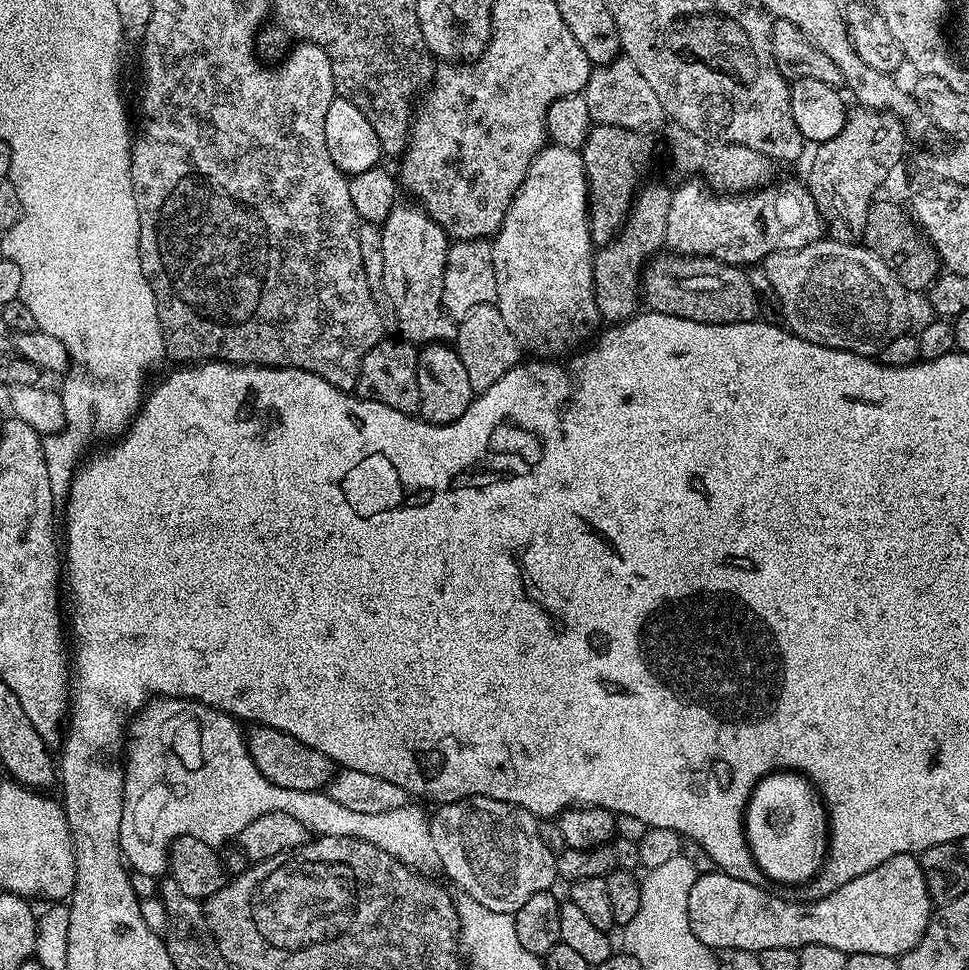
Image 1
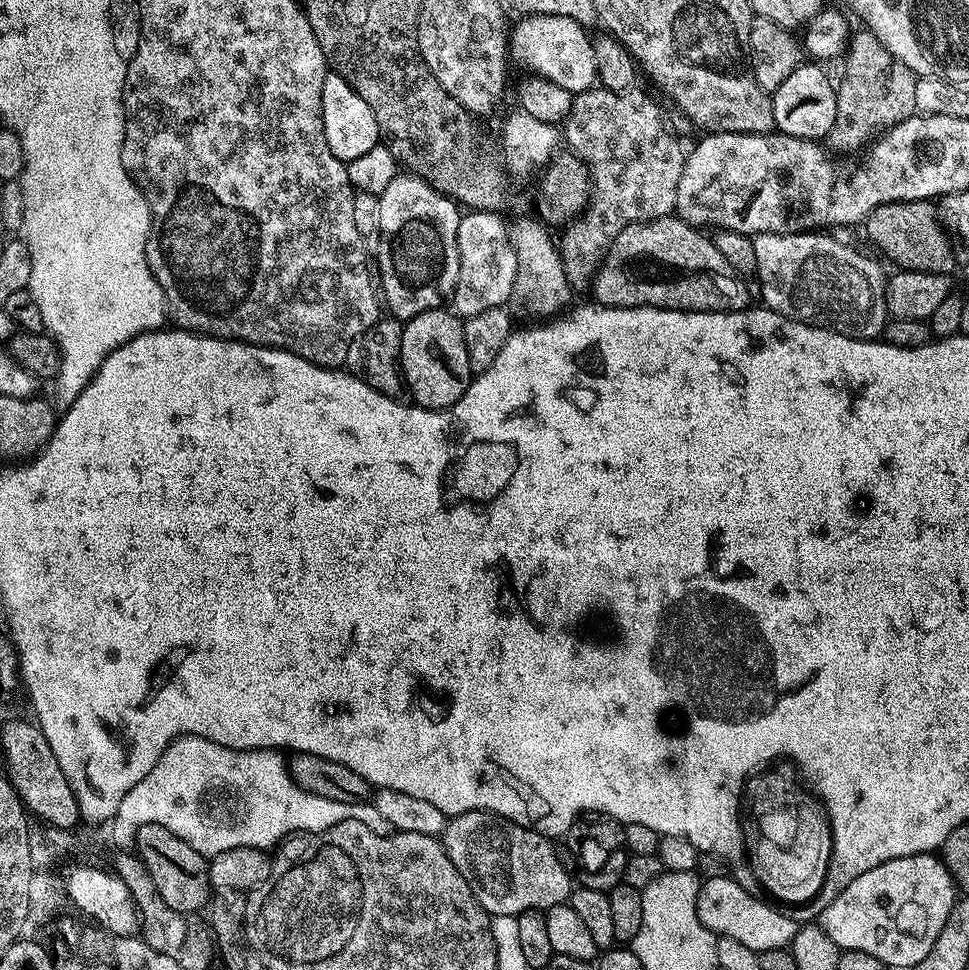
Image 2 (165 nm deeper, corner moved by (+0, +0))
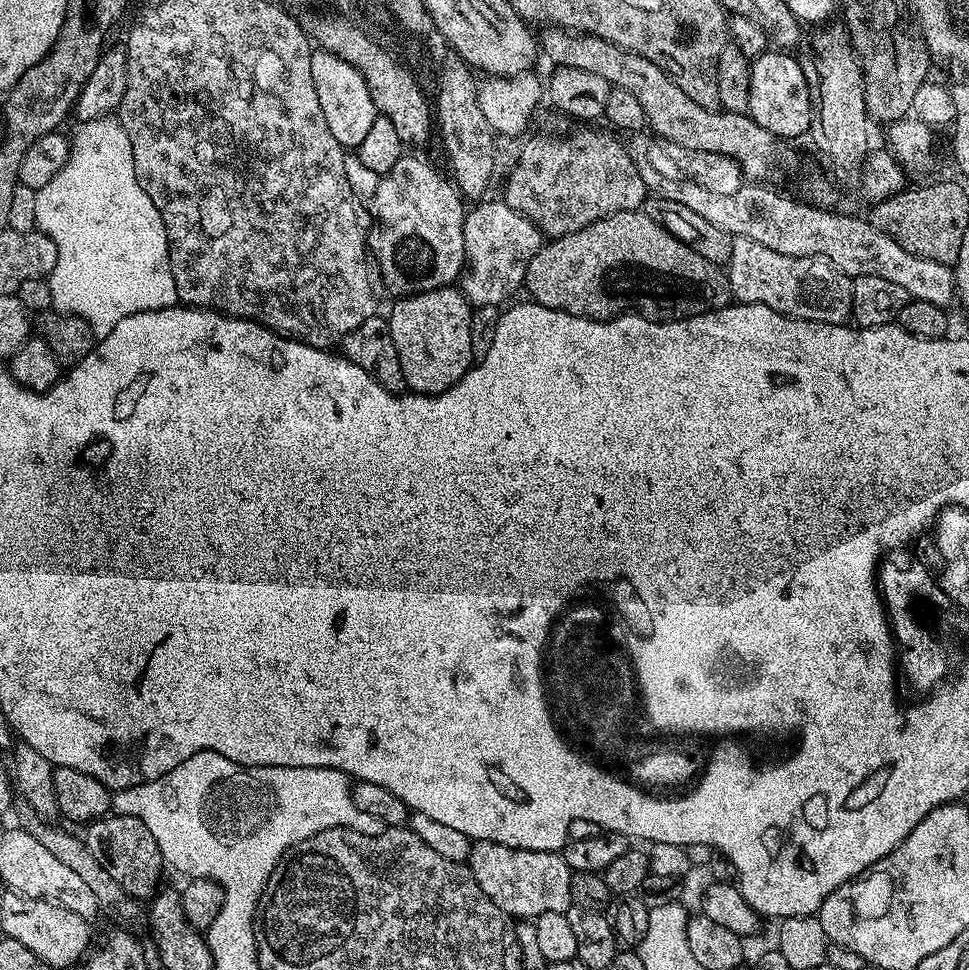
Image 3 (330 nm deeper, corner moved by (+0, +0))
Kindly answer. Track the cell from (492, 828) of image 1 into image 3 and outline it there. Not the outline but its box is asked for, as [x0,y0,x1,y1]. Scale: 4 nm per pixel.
[466,840,573,918]

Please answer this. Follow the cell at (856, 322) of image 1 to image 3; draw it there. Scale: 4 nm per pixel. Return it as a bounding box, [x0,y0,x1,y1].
[726,236,853,324]

